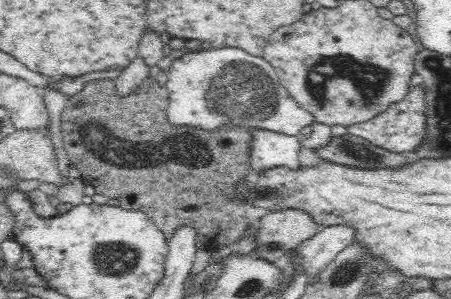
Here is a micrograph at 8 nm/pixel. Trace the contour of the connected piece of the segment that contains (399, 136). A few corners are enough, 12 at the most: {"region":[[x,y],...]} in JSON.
{"region":[[425,90],[402,101],[349,134],[410,157],[427,138]]}

